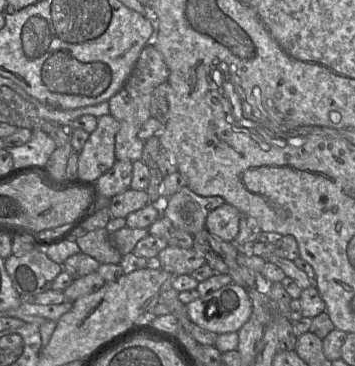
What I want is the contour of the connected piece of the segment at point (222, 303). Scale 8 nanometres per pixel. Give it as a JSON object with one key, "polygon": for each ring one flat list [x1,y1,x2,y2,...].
{"polygon":[[232,282,186,305,192,323,216,334,238,332,252,314,247,290]]}

